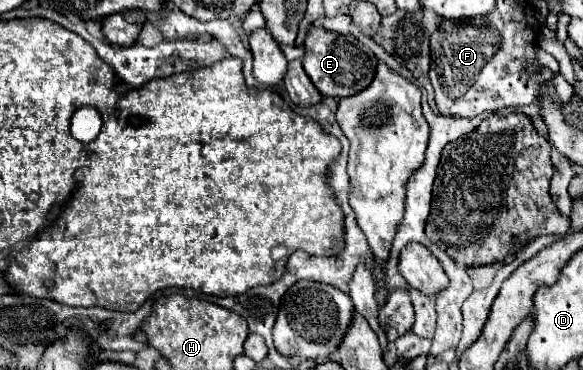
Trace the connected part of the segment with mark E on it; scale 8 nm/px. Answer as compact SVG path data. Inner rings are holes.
M310 26L306 40L304 40L304 50L306 50L306 54L302 58L304 70L306 70L308 78L312 80L312 84L324 96L334 96L334 98L352 96L352 94L364 90L376 74L376 64L378 64L376 56L372 54L372 50L368 46L358 42L350 34L336 34L326 28Z

